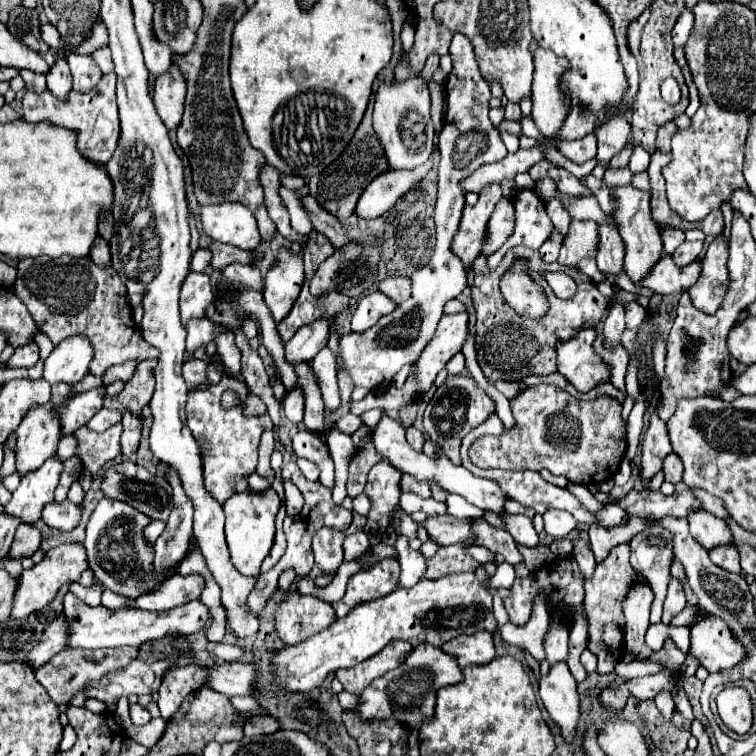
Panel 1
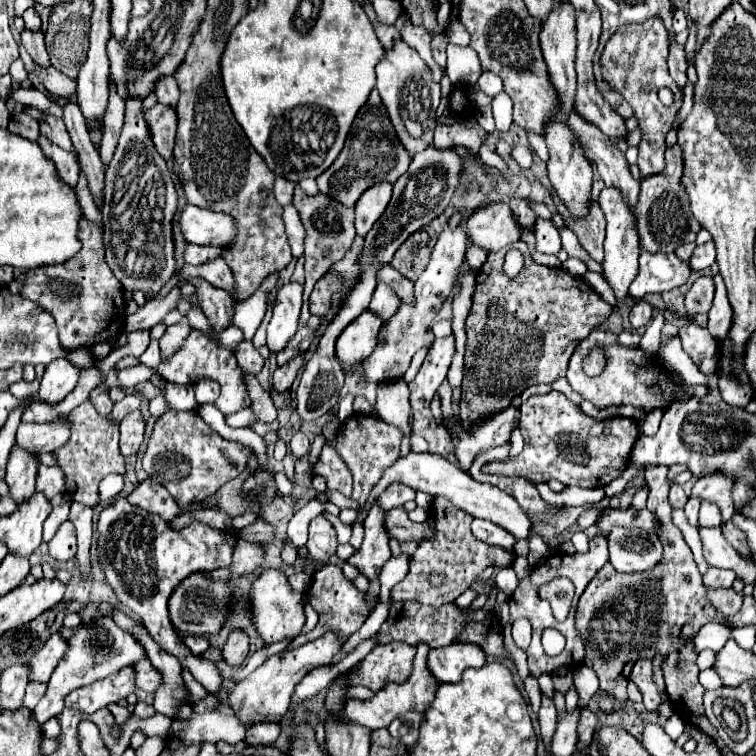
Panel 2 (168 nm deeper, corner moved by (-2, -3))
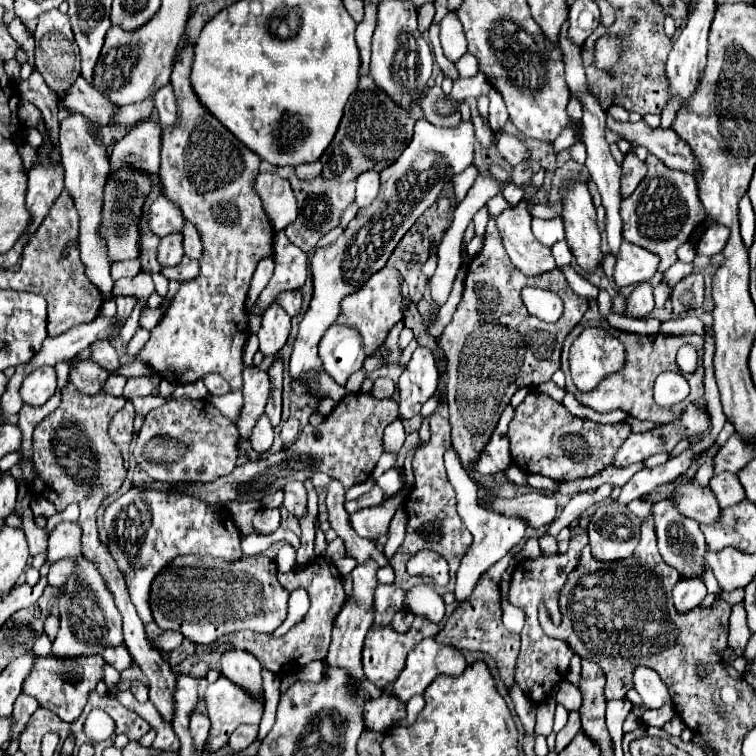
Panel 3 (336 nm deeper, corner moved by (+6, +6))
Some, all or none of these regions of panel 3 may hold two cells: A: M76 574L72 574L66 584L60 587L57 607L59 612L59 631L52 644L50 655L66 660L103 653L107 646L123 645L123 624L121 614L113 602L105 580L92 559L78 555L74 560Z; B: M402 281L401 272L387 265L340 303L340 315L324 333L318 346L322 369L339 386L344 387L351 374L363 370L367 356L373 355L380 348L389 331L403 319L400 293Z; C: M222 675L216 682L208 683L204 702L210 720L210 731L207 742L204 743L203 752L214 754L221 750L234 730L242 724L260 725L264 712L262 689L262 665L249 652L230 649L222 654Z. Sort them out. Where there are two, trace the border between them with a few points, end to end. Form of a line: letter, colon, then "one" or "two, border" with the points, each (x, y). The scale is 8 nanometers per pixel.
A: one
B: two, border (334, 323), (349, 325), (357, 331), (366, 356)
C: two, border (222, 675), (242, 687), (262, 702)

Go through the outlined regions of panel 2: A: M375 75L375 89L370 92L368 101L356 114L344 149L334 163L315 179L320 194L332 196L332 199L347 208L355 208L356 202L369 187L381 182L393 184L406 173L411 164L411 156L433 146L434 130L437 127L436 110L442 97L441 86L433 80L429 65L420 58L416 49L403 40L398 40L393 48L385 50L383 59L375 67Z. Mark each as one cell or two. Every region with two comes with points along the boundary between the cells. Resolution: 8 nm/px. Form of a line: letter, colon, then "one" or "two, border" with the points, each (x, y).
A: two, border (375, 89), (386, 109), (387, 116), (399, 142), (411, 155)

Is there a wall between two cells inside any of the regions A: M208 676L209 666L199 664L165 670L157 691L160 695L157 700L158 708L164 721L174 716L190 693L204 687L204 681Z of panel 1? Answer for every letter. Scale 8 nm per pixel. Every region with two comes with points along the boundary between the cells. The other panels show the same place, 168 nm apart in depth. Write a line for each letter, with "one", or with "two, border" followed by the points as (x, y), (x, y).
A: one

